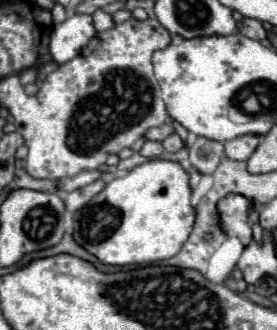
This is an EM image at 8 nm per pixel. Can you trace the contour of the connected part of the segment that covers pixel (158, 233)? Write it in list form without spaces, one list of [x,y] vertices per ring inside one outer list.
[[[146,161],[144,165],[128,171],[124,177],[112,179],[86,207],[74,213],[74,241],[92,253],[104,265],[148,265],[154,261],[170,259],[186,243],[194,223],[194,207],[190,205],[188,173],[176,161]]]

